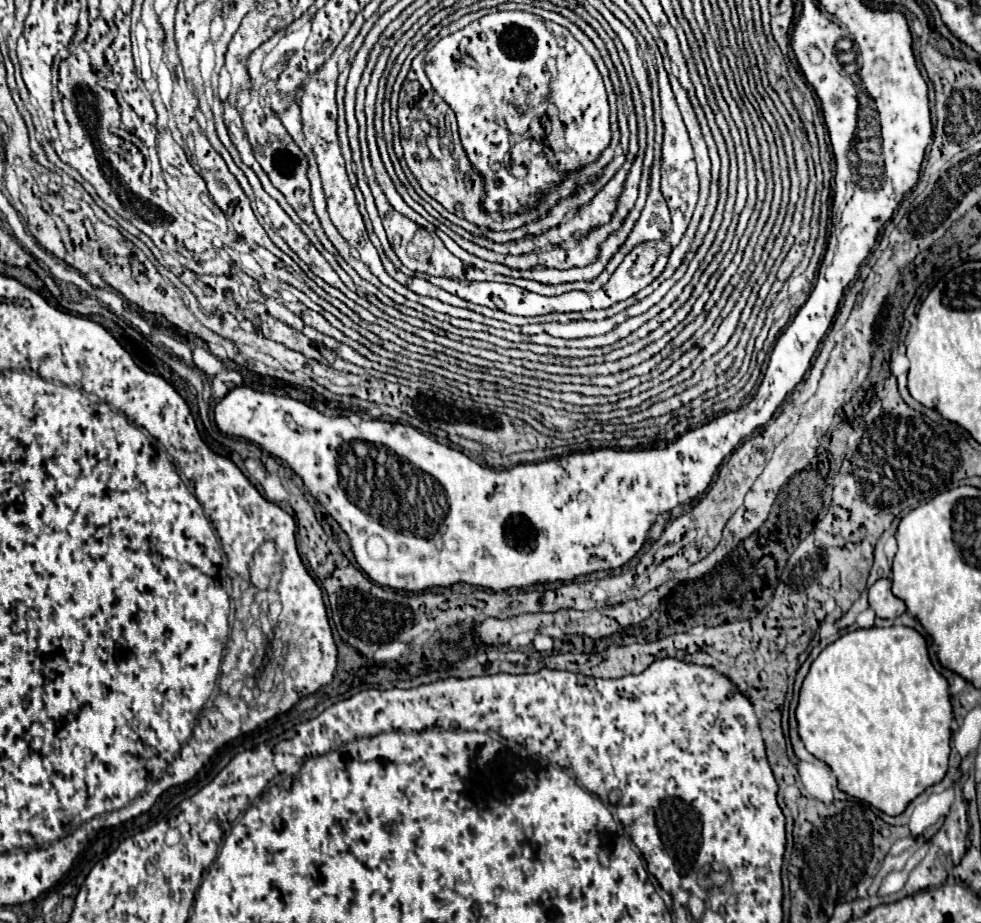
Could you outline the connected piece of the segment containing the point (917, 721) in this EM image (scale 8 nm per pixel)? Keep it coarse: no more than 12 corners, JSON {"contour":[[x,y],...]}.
{"contour":[[908,626],[812,662],[798,734],[898,816],[948,770],[952,704]]}

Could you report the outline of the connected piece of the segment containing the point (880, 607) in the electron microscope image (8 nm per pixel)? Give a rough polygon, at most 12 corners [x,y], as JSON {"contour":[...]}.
{"contour":[[890,580],[868,590],[870,608],[880,618],[898,618],[906,604],[892,594]]}

